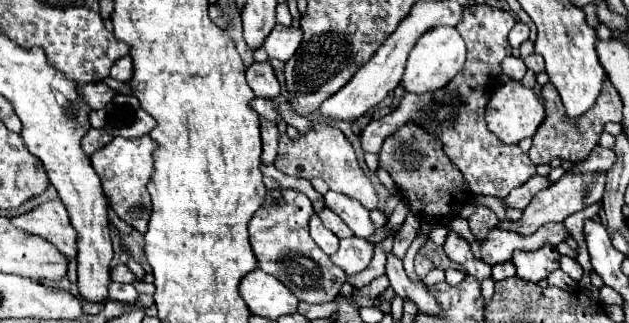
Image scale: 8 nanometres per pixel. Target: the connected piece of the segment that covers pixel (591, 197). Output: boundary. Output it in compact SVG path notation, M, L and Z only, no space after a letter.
M591 172L591 174L565 174L561 180L557 180L551 188L535 194L535 198L529 202L529 206L523 210L523 218L517 222L501 222L499 228L503 230L515 230L517 234L533 234L539 226L543 226L545 222L563 222L567 216L571 216L577 210L583 210L591 204L595 204L597 200L603 198L603 190L605 190L605 174L599 172Z

